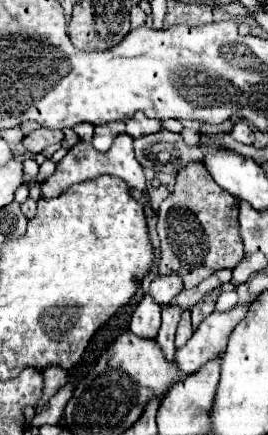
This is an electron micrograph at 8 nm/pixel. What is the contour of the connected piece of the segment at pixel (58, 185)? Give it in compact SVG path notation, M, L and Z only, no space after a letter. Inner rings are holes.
M121 133L115 143L111 145L111 149L107 153L99 153L91 143L85 143L85 141L79 141L71 151L67 151L67 155L59 161L55 173L47 179L47 183L43 185L41 189L41 195L43 197L57 197L65 187L69 185L75 185L75 183L81 183L81 181L87 181L87 179L95 179L95 177L101 177L101 175L113 175L113 177L119 177L123 179L131 189L139 189L139 191L145 191L145 175L143 175L143 169L139 165L139 161L135 159L135 153L133 153L133 137L127 137L127 133Z

